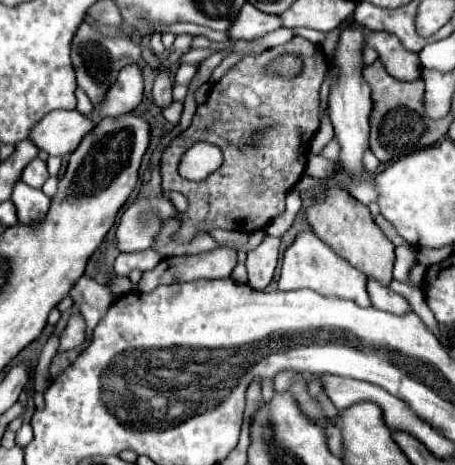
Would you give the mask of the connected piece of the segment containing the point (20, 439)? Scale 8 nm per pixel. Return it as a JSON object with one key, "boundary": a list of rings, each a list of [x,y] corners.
{"boundary":[[[36,409],[27,410],[24,414],[24,421],[21,429],[16,433],[16,445],[26,446],[28,445],[33,439],[33,430],[30,425],[31,417]]]}

